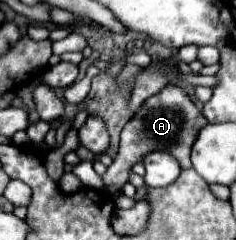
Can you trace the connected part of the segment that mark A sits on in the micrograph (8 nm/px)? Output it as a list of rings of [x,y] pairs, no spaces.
[[[164,87],[160,93],[152,95],[142,103],[142,107],[136,111],[136,115],[126,123],[120,135],[120,151],[114,163],[108,167],[108,171],[102,175],[104,189],[116,187],[118,191],[128,181],[128,167],[142,161],[142,157],[150,151],[168,151],[174,155],[182,169],[190,167],[190,147],[196,141],[196,133],[206,125],[208,121],[204,115],[196,109],[196,105],[188,99],[186,91],[180,87]]]

